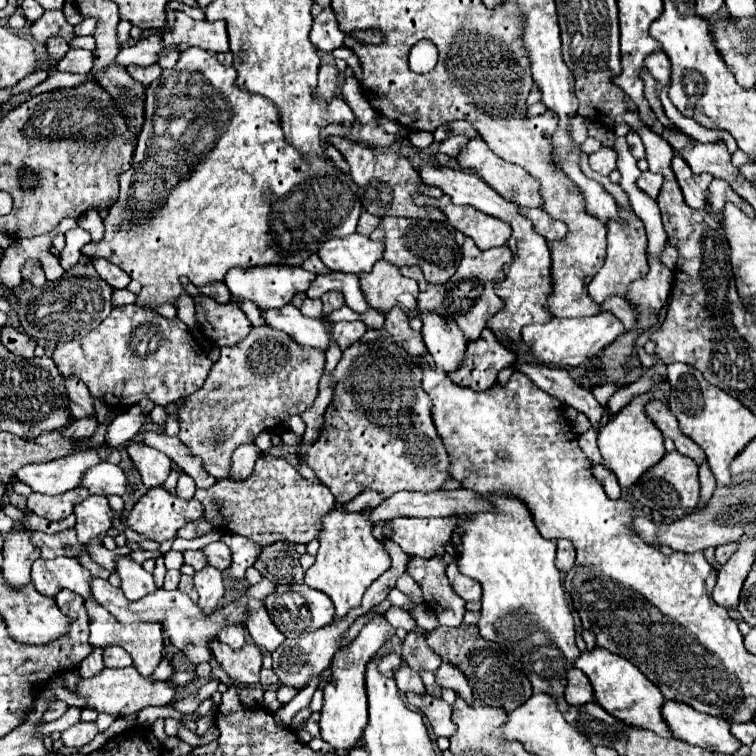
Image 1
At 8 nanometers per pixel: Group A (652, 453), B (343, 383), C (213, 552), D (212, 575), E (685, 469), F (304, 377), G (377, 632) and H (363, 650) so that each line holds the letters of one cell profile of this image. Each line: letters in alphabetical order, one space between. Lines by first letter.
A
B
C
D
E
F
G H

